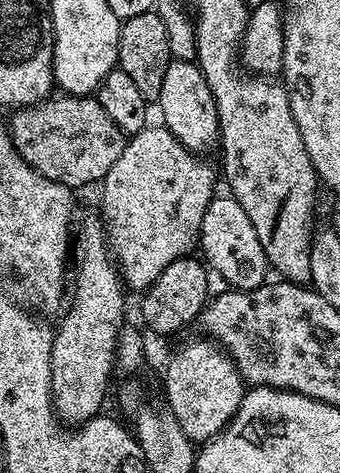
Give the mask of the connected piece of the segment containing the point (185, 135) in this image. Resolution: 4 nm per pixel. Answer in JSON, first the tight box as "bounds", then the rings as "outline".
{"bounds":[157,59,219,155],"outline":[[[173,59],[166,68],[161,95],[157,102],[163,118],[164,128],[188,150],[201,155],[216,148],[219,138],[219,116],[216,101],[209,89],[209,83],[196,62]]]}

